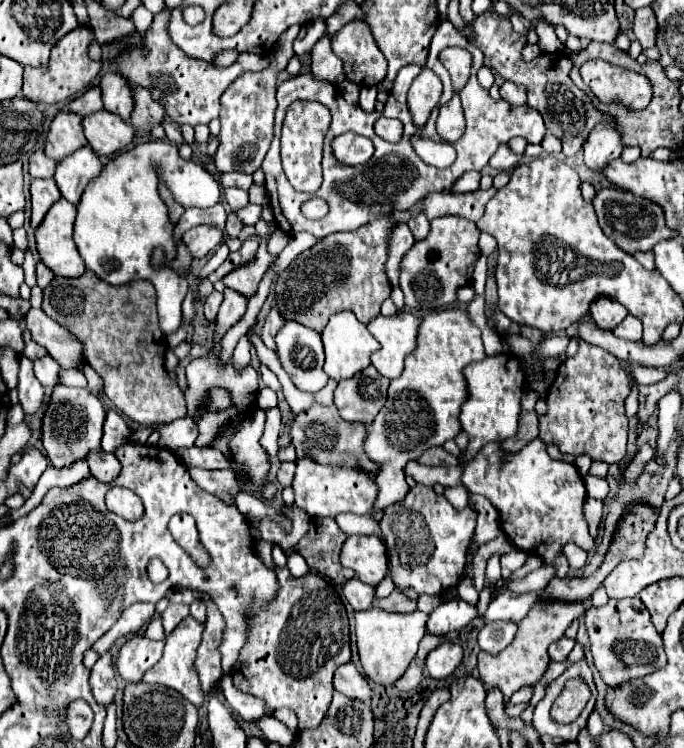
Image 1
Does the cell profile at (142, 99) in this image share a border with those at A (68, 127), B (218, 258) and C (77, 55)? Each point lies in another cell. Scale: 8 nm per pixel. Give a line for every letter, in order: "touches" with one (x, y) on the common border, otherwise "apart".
A: apart
B: apart
C: apart

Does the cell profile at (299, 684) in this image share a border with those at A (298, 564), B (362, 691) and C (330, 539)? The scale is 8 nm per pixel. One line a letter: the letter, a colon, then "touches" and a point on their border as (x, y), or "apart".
A: touches (294, 575)
B: touches (334, 673)
C: touches (323, 577)

